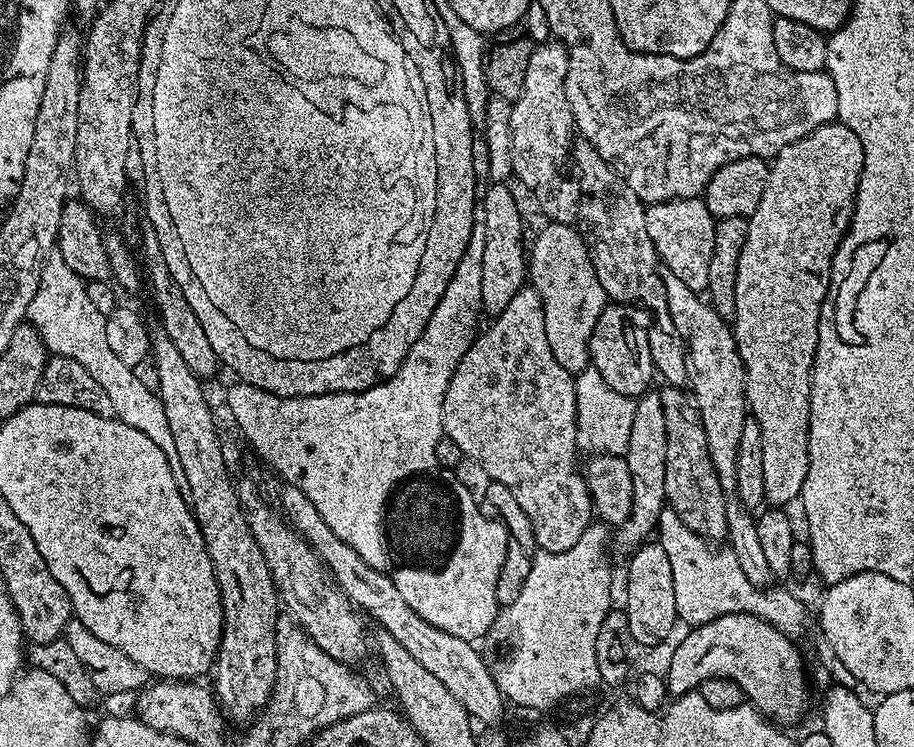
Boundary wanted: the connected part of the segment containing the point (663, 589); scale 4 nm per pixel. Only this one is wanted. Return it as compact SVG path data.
M645 542L631 553L628 564L628 604L626 611L633 641L656 644L668 636L668 631L678 624L674 598L674 581L670 561L659 542Z

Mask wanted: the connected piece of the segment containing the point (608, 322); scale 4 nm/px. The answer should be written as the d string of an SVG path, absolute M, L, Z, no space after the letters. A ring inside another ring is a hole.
M612 302L602 310L598 322L588 339L588 359L591 367L598 370L600 377L618 394L640 398L649 391L652 376L654 377L654 367L650 356L650 338L648 331L650 329L650 316L643 307L629 306L624 303Z

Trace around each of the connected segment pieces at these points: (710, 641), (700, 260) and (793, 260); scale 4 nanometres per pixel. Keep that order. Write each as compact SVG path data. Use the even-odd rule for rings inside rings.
M734 612L719 616L718 619L693 627L676 646L670 656L665 684L669 695L682 698L688 690L695 691L702 681L712 677L726 678L744 687L744 680L736 676L740 668L736 664L744 664L744 660L760 660L764 652L760 652L760 640L772 640L772 627L769 621L753 613ZM768 627L768 632L764 628Z
M703 199L667 200L646 208L646 228L654 242L655 255L667 272L684 282L690 290L703 293L710 278L710 254L714 254L716 220Z
M833 122L815 128L808 136L786 145L771 161L766 182L766 194L762 194L762 202L758 202L758 210L747 217L748 233L738 260L738 282L734 282L734 302L736 303L736 318L734 331L737 348L741 352L745 366L745 398L751 415L756 417L758 426L762 430L762 478L764 479L764 499L772 506L788 506L797 499L802 490L802 482L806 482L808 469L808 431L810 430L810 386L812 385L812 359L816 357L818 346L818 326L820 325L820 311L829 299L832 283L832 259L836 247L844 239L848 225L852 222L852 210L856 207L856 187L864 169L864 155L862 142L858 142L858 134L850 130L845 124Z

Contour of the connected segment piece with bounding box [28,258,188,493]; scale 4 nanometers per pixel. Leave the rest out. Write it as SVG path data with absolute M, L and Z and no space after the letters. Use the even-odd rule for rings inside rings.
M61 258L49 259L40 272L40 291L30 302L28 316L40 316L34 320L34 327L40 333L45 349L51 355L72 358L78 362L78 366L84 366L90 372L90 378L94 378L94 382L106 390L112 416L126 426L134 426L134 430L142 430L142 434L146 434L146 438L150 438L150 442L154 442L154 446L166 454L166 462L170 462L170 470L174 470L174 483L180 492L187 493L185 471L182 470L162 402L151 387L148 389L132 373L135 372L133 365L122 362L118 354L110 350L110 345L106 343L105 313L100 313L87 287L89 285Z

